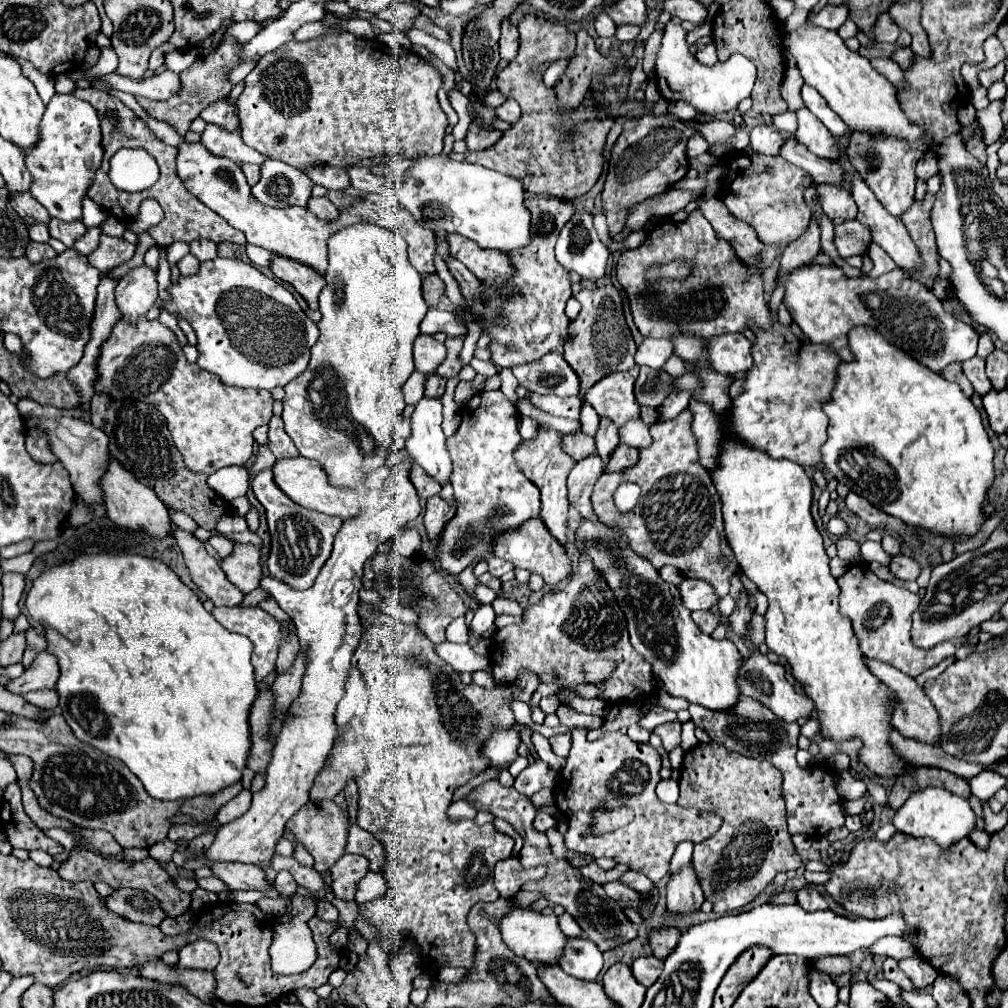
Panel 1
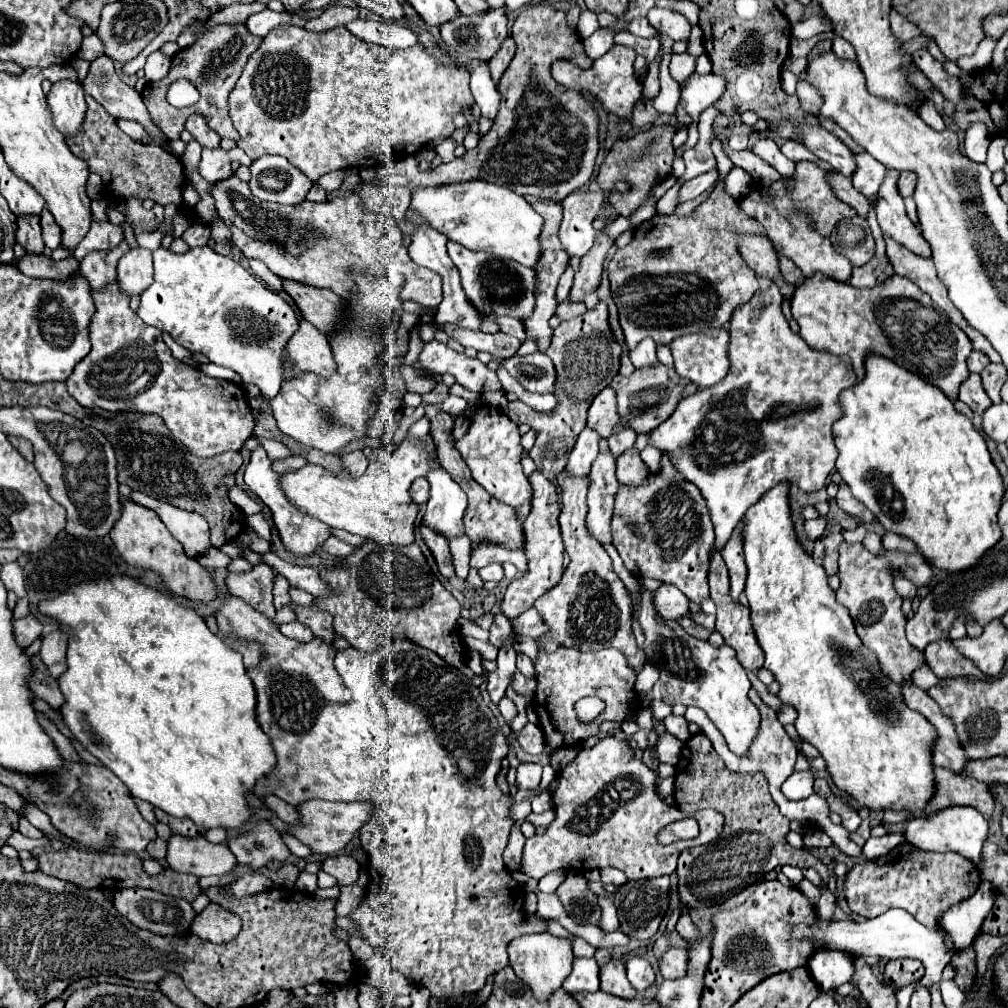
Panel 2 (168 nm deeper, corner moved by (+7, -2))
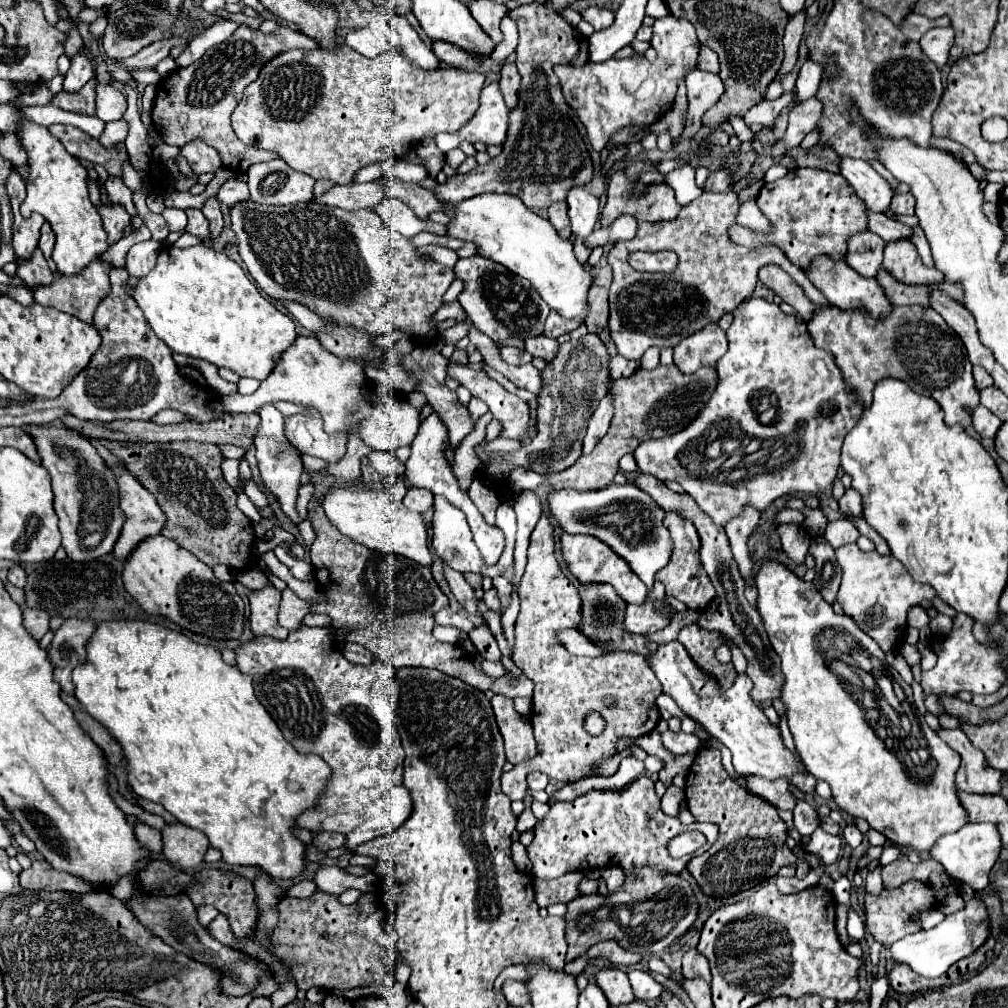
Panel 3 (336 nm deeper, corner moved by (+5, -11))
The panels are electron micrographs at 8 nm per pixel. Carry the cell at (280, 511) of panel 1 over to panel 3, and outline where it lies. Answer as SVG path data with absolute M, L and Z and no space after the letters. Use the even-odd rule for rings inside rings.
M266 404L260 408L260 424L256 430L254 446L256 446L256 458L260 466L260 474L264 478L264 484L268 486L270 492L278 496L278 502L282 504L282 510L286 516L292 518L294 524L300 524L298 514L296 514L296 496L298 496L298 482L302 474L302 454L298 448L294 448L284 434L284 414L274 406Z

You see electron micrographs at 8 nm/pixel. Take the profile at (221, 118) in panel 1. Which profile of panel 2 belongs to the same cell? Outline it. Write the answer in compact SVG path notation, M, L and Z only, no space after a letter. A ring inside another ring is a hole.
M190 115L186 121L186 129L194 135L194 139L202 145L202 147L220 147L220 137L216 135L216 131L212 131L208 127L208 123L202 119L202 115Z

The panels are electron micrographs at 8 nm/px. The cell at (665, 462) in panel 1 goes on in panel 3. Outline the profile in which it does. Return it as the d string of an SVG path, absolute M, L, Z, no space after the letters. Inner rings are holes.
M668 512L666 514L666 524L664 524L670 534L672 534L672 540L674 540L674 552L672 552L672 558L670 558L670 564L666 568L662 568L656 578L664 582L666 586L666 592L676 596L680 602L684 602L690 610L704 610L706 606L710 606L710 602L716 598L716 590L710 582L710 578L706 576L704 568L702 568L702 562L700 562L700 556L698 556L698 550L700 550L700 538L696 534L696 528L690 520L682 520L678 514L674 512Z

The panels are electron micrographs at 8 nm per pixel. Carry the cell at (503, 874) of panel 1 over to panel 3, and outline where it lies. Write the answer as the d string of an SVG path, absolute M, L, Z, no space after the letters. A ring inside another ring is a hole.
M640 776L624 790L588 792L572 802L550 806L548 814L536 822L534 834L534 842L528 846L532 874L540 880L552 880L564 876L570 868L592 870L598 866L620 866L630 872L642 866L658 866L660 870L678 874L696 854L702 854L716 842L718 826L700 822L684 826L678 818L666 816L660 808L660 798L654 792L654 782L648 776ZM692 830L702 832L706 844L694 854L670 858L668 842L676 834Z

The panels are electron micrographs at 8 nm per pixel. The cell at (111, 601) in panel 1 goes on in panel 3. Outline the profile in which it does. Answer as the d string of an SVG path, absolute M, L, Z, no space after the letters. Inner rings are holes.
M108 620L102 622L98 626L98 630L94 632L90 644L88 644L88 658L84 666L78 666L74 670L74 686L76 692L74 696L80 700L80 704L88 710L88 714L92 718L96 718L100 724L104 724L114 736L116 740L122 744L126 760L128 760L128 780L130 786L134 788L134 792L146 800L152 802L160 802L178 822L200 830L208 836L210 846L222 852L222 860L226 864L234 864L234 866L256 866L260 870L264 870L270 878L278 880L292 880L296 876L300 876L306 868L306 844L302 840L298 840L292 830L296 826L296 818L308 810L308 808L316 808L318 800L322 798L322 794L326 792L328 780L332 776L328 764L314 754L300 754L284 736L282 730L278 728L278 724L274 722L274 718L266 712L266 708L258 702L254 688L252 688L252 680L250 676L242 674L238 668L224 664L220 652L212 646L202 646L192 642L190 638L168 630L164 626L158 624L150 624L150 622L140 622L140 620Z

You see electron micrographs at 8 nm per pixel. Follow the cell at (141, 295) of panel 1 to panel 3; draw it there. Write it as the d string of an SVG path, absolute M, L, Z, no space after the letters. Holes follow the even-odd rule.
M146 240L146 242L134 244L126 258L126 270L130 272L130 276L144 278L148 272L152 272L156 266L158 250L160 250L160 242L156 242L156 240Z

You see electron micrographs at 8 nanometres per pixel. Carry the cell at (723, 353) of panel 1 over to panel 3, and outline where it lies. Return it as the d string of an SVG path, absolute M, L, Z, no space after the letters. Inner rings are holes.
M708 324L706 328L702 328L702 332L686 336L686 340L682 340L674 348L674 364L684 374L692 374L702 366L716 366L726 350L726 332L720 330L718 324Z

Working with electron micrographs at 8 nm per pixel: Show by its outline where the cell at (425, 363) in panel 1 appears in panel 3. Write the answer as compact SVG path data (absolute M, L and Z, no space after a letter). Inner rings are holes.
M450 364L448 376L466 386L472 396L484 400L492 416L502 424L502 438L522 440L530 428L530 408L518 396L506 392L496 380L488 378L482 370L472 370L464 364Z

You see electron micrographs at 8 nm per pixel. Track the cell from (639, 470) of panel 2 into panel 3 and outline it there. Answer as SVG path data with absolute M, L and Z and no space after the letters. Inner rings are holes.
M642 474L640 478L636 478L636 486L642 488L644 492L648 492L650 496L654 496L654 500L658 500L658 504L666 510L666 512L678 512L678 516L684 516L684 520L692 520L692 524L696 526L696 532L700 536L700 560L704 564L704 570L708 572L718 598L720 598L720 608L716 614L710 614L708 618L700 618L698 626L706 628L706 630L718 630L728 634L738 648L744 652L746 660L748 660L748 670L746 674L752 678L754 682L754 690L752 690L752 698L758 702L764 700L778 700L780 698L780 690L782 690L782 670L780 670L780 660L778 654L772 650L772 644L766 636L766 630L762 626L762 618L758 614L758 610L754 606L750 606L750 602L744 596L746 590L746 582L742 580L742 574L738 572L738 564L734 564L734 556L730 552L730 542L728 536L724 532L724 528L718 528L710 516L706 516L706 512L702 512L698 508L698 504L694 502L692 496L686 494L676 494L672 492L662 480L650 476L650 474Z

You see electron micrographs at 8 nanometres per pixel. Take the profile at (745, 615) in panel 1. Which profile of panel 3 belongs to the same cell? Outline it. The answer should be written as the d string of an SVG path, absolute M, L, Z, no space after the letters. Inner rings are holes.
M744 508L742 516L736 516L724 528L730 538L730 546L732 546L736 562L738 562L738 568L740 568L746 582L750 580L750 574L752 574L752 558L748 556L746 542L748 542L748 536L758 526L758 520L760 520L760 512L756 508Z

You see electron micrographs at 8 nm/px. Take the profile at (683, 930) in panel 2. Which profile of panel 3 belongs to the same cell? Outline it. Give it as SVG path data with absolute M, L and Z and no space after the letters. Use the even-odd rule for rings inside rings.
M688 950L684 954L684 960L682 960L682 974L684 978L702 978L706 982L712 980L710 976L710 968L708 968L708 960L698 952L698 950Z

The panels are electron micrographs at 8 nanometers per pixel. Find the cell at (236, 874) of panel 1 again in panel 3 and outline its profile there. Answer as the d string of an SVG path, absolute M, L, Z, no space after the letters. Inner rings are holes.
M166 824L162 828L162 854L176 868L196 868L202 864L204 854L208 850L208 840L202 832L186 828L184 824Z

